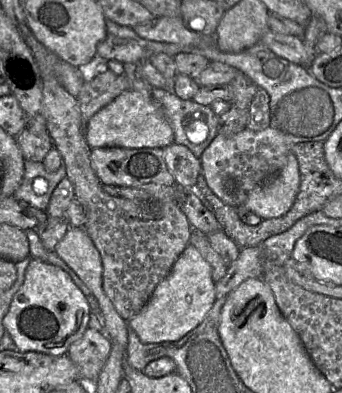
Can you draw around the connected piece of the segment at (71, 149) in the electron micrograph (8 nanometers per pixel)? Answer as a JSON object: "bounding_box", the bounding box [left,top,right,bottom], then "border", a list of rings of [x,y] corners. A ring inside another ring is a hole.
{"bounding_box":[24,32,193,321],"border":[[[32,32],[24,40],[38,65],[42,79],[42,115],[54,147],[60,152],[71,181],[75,198],[86,209],[83,229],[86,231],[102,263],[102,288],[120,317],[126,321],[136,315],[148,302],[155,287],[171,271],[173,264],[189,244],[193,230],[176,200],[125,199],[108,194],[95,175],[90,162],[91,147],[84,137],[77,98],[61,85],[46,56],[55,54]]]}

